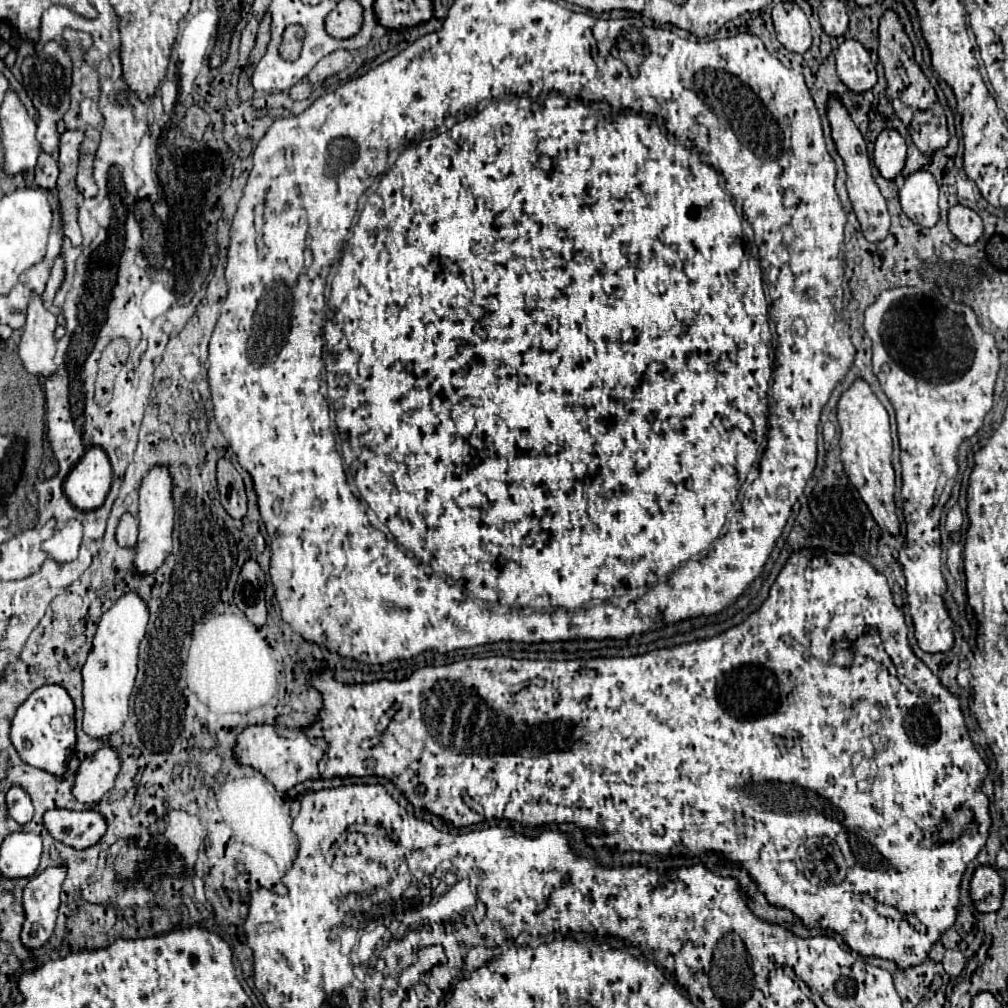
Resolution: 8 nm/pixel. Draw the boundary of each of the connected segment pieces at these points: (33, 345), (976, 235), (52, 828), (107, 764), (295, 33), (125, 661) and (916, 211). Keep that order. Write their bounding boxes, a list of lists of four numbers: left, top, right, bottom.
[[20,293,56,379],[948,205,984,245],[44,809,108,849],[72,741,122,803],[280,25,306,61],[82,593,150,737],[900,173,938,227]]

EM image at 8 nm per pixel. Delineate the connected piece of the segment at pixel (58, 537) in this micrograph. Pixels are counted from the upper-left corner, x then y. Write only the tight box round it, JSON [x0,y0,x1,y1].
[42,519,82,563]

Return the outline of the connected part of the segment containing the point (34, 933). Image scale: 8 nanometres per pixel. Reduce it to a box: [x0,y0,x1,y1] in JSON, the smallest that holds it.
[22,865,66,949]

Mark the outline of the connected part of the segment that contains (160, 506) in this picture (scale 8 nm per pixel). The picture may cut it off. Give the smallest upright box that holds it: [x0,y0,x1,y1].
[136,463,174,573]

